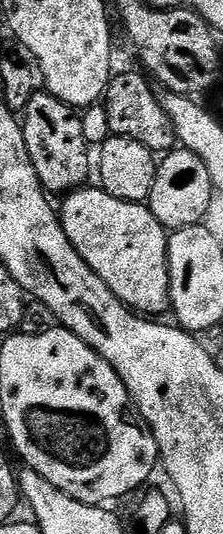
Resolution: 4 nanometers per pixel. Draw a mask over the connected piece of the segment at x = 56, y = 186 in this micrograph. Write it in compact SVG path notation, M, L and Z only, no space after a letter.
M46 91L37 92L31 97L23 110L21 119L23 134L25 135L26 151L29 153L30 162L37 171L38 179L48 194L66 195L73 189L84 188L88 184L89 171L93 169L93 159L89 157L91 147L83 135L81 115L71 105L61 103L59 99Z

